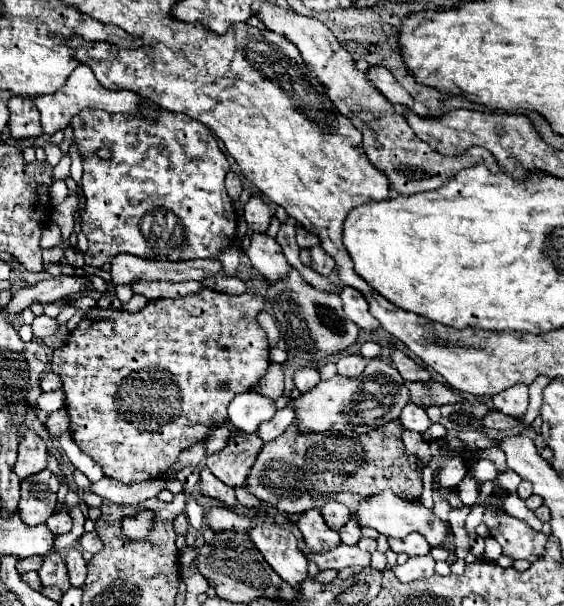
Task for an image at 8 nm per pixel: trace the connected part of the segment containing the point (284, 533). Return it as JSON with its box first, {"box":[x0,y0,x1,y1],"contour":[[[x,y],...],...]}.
{"box":[249,523,307,587],"contour":[[[265,523],[253,527],[249,537],[285,583],[295,587],[307,579],[307,559],[299,549],[297,537],[289,529]]]}

